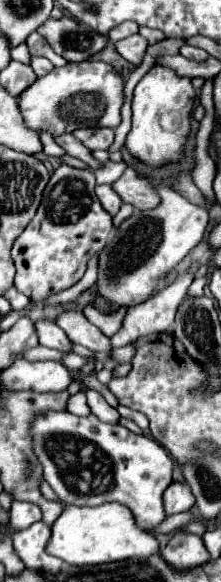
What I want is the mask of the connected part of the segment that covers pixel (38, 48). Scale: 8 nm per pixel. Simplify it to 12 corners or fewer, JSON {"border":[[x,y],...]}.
{"border":[[37,32],[27,38],[33,56],[45,56],[55,66],[65,66],[67,60],[55,54],[47,40]]}

